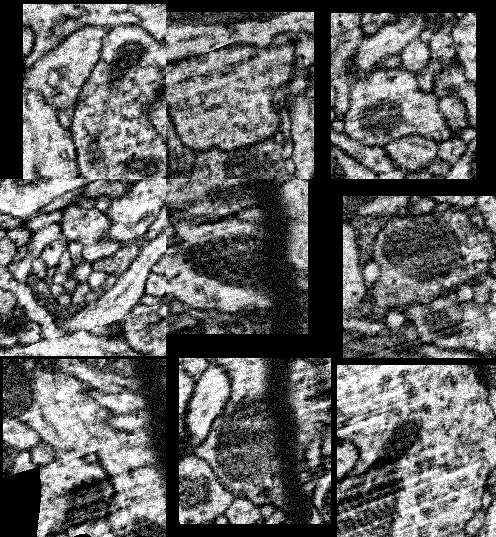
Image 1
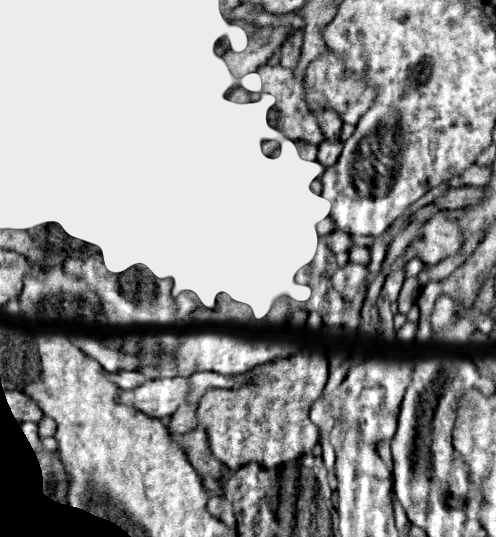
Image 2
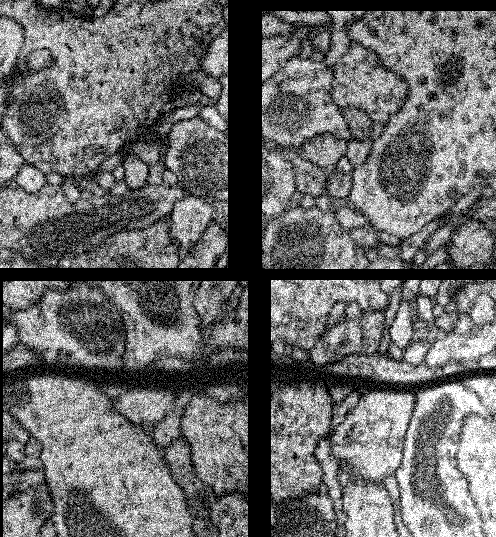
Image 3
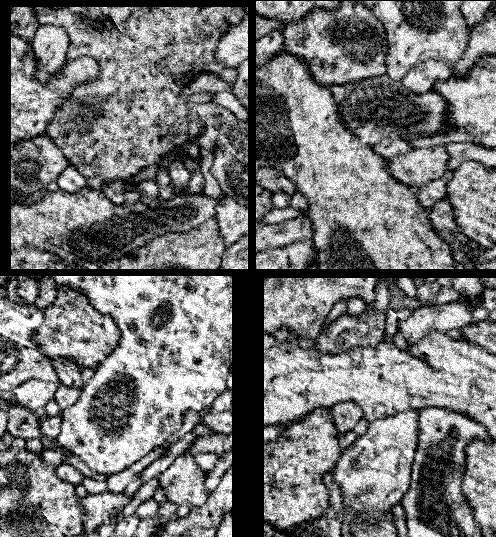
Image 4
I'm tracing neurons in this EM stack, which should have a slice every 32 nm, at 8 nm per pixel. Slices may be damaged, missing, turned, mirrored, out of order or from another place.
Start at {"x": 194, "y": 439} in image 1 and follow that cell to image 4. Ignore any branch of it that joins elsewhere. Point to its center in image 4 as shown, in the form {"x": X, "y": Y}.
{"x": 51, "y": 43}

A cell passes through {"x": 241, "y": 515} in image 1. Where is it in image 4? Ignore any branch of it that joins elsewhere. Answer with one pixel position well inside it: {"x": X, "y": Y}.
{"x": 71, "y": 180}

